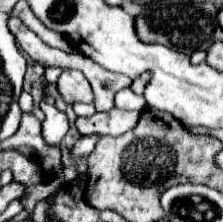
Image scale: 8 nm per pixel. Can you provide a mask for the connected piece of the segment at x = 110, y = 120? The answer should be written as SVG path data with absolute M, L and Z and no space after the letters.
M113 108L109 112L97 112L91 118L77 118L77 130L85 134L103 134L103 136L121 136L137 124L139 112L127 112Z

